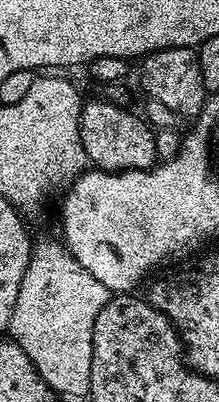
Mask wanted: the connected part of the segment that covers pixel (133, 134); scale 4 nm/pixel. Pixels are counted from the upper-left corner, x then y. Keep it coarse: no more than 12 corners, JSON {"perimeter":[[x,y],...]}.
{"perimeter":[[84,99],[81,146],[105,172],[154,168],[138,111]]}

